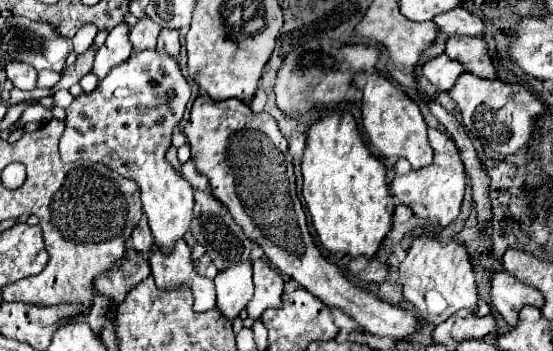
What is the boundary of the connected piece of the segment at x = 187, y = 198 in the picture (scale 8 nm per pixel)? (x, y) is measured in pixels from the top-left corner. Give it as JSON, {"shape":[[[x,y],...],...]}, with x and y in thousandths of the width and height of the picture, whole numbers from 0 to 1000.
{"shape":[[[288,145],[241,151],[226,179],[204,191],[175,254],[136,276],[121,305],[118,373],[107,396],[114,464],[139,453],[186,464],[251,521],[273,670],[288,715],[298,721],[309,721],[316,692],[335,675],[349,624],[349,538],[298,459],[309,379],[324,356],[342,282],[345,248],[313,162]]]}

